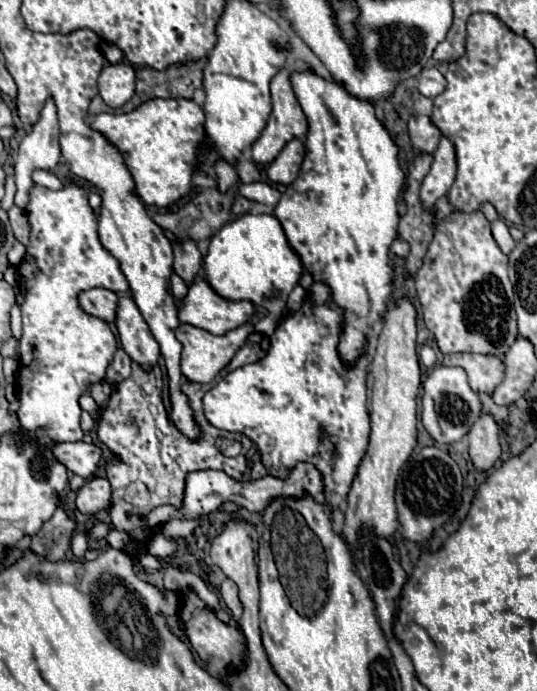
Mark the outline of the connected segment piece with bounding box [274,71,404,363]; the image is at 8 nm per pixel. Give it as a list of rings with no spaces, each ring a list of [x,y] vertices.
[[[306,71],[306,73],[294,73],[292,75],[292,87],[294,87],[294,93],[308,117],[308,137],[306,137],[306,157],[304,157],[304,163],[302,163],[302,169],[296,177],[294,183],[290,183],[286,187],[286,191],[282,193],[282,199],[278,201],[276,205],[276,211],[274,215],[278,217],[278,221],[282,223],[284,231],[286,231],[286,237],[292,245],[292,249],[300,255],[302,263],[304,263],[304,269],[308,269],[314,277],[314,281],[324,281],[330,285],[330,291],[332,291],[332,299],[344,307],[344,317],[346,317],[346,323],[344,323],[344,331],[342,331],[342,339],[340,339],[340,345],[338,345],[338,351],[342,355],[342,359],[346,363],[354,361],[362,351],[364,351],[364,343],[366,339],[370,337],[370,331],[372,331],[372,323],[376,319],[382,317],[382,313],[386,311],[386,301],[388,297],[392,295],[392,267],[388,263],[388,247],[390,243],[394,241],[396,237],[396,231],[398,231],[398,209],[396,209],[396,203],[398,203],[398,195],[400,195],[400,189],[402,189],[402,183],[404,183],[404,173],[398,165],[398,147],[392,143],[388,131],[384,129],[384,125],[376,119],[376,113],[374,113],[374,105],[368,103],[368,101],[360,101],[360,99],[354,99],[350,97],[338,83],[334,81],[324,81],[322,77],[318,77],[314,71]]]

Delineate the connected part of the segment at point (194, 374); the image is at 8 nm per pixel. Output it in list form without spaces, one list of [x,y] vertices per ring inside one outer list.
[[[180,323],[176,327],[176,339],[184,345],[184,351],[182,351],[182,359],[180,359],[180,365],[182,365],[182,375],[190,381],[196,381],[196,383],[210,383],[232,359],[232,355],[238,351],[238,347],[244,345],[246,337],[254,331],[254,325],[252,323],[244,323],[224,335],[212,335],[208,333],[206,329],[200,329],[200,327],[194,327],[194,325],[188,325],[188,323]]]

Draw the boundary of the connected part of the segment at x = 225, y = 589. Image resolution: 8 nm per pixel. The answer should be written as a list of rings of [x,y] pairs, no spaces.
[[[224,579],[222,585],[220,585],[220,593],[222,593],[222,599],[224,599],[226,607],[232,611],[232,615],[236,619],[240,619],[240,615],[242,615],[242,603],[238,599],[238,587],[236,587],[236,583],[232,579]]]

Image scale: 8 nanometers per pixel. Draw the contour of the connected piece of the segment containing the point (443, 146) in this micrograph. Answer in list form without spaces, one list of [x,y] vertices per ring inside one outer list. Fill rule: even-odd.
[[[442,137],[438,149],[434,151],[432,169],[428,171],[420,187],[420,199],[426,209],[432,209],[434,203],[450,191],[454,177],[456,177],[456,149],[448,137]]]

